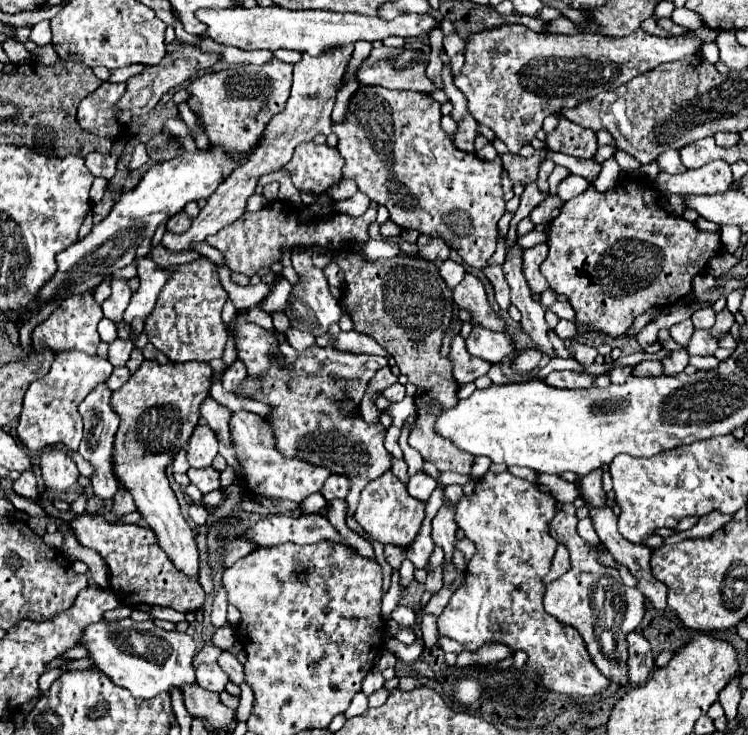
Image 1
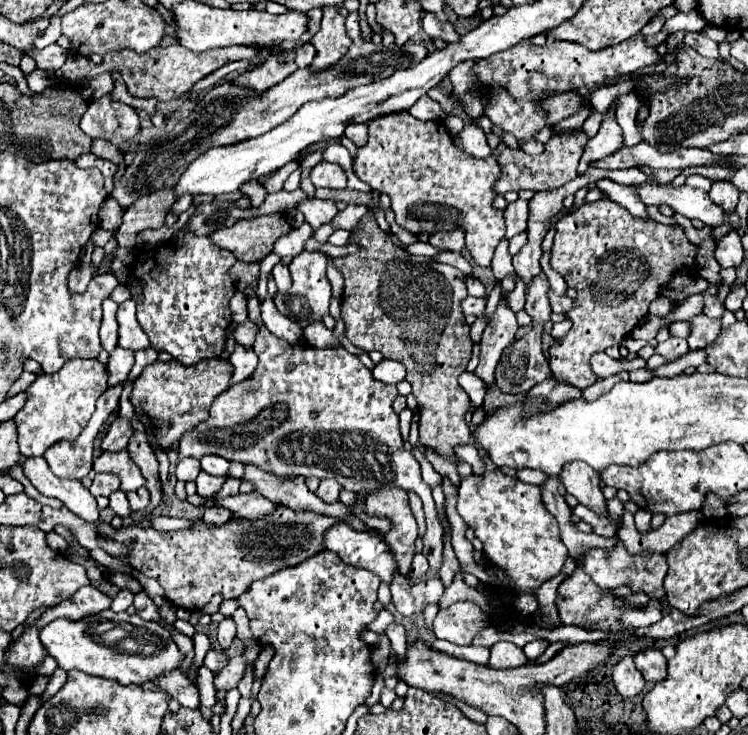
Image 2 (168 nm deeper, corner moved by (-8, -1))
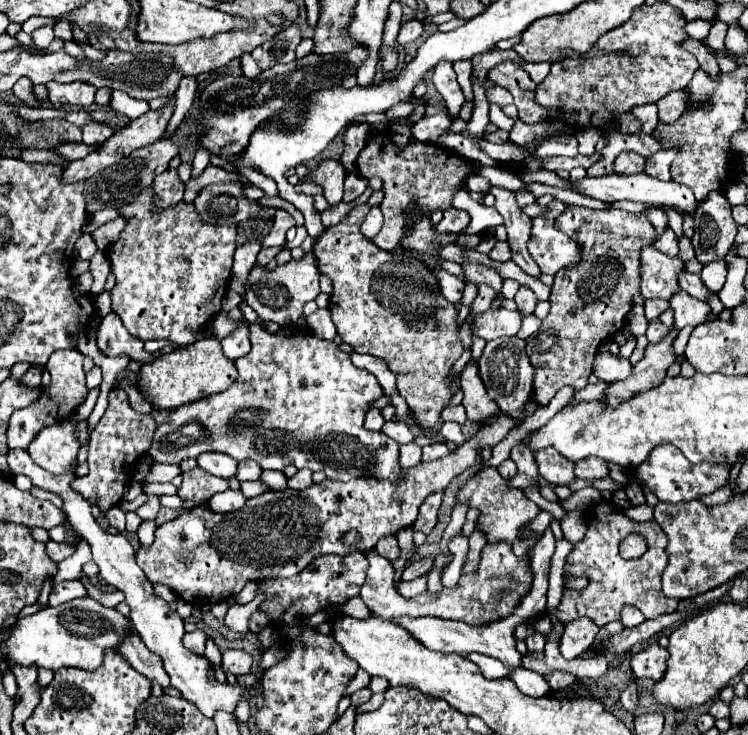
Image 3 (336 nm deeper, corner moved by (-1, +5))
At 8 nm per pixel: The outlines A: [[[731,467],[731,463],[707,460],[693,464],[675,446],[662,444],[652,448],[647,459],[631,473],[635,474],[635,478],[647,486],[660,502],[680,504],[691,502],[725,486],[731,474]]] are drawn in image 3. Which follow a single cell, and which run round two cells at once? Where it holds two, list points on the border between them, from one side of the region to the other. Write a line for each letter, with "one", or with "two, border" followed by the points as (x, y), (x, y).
A: one

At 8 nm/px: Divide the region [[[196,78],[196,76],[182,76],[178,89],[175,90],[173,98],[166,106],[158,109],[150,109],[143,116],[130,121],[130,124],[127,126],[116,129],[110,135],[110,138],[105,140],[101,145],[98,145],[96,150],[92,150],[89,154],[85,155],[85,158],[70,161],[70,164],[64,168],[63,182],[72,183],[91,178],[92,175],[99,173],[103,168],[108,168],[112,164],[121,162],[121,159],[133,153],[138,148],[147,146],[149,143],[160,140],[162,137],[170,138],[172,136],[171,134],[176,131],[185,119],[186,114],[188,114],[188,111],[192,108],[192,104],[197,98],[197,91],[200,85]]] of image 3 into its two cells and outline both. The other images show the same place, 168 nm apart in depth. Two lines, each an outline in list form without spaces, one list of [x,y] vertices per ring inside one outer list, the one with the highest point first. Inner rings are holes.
[[[182,76],[179,81],[178,89],[173,94],[174,109],[172,117],[167,123],[166,132],[164,132],[164,138],[170,138],[173,132],[179,127],[181,122],[185,119],[186,114],[192,108],[192,104],[197,98],[197,91],[199,83],[197,82],[196,76]]]
[[[172,98],[166,106],[158,109],[150,109],[149,112],[143,114],[143,116],[130,121],[130,124],[127,126],[116,129],[116,131],[110,135],[110,138],[105,140],[101,145],[98,145],[96,150],[92,150],[89,154],[85,155],[85,158],[70,161],[70,164],[64,168],[63,182],[72,183],[91,178],[92,175],[99,173],[103,168],[108,168],[108,166],[112,166],[112,164],[121,162],[121,159],[133,153],[138,148],[160,140],[164,132],[166,132],[167,123],[172,117],[174,104],[175,102]]]

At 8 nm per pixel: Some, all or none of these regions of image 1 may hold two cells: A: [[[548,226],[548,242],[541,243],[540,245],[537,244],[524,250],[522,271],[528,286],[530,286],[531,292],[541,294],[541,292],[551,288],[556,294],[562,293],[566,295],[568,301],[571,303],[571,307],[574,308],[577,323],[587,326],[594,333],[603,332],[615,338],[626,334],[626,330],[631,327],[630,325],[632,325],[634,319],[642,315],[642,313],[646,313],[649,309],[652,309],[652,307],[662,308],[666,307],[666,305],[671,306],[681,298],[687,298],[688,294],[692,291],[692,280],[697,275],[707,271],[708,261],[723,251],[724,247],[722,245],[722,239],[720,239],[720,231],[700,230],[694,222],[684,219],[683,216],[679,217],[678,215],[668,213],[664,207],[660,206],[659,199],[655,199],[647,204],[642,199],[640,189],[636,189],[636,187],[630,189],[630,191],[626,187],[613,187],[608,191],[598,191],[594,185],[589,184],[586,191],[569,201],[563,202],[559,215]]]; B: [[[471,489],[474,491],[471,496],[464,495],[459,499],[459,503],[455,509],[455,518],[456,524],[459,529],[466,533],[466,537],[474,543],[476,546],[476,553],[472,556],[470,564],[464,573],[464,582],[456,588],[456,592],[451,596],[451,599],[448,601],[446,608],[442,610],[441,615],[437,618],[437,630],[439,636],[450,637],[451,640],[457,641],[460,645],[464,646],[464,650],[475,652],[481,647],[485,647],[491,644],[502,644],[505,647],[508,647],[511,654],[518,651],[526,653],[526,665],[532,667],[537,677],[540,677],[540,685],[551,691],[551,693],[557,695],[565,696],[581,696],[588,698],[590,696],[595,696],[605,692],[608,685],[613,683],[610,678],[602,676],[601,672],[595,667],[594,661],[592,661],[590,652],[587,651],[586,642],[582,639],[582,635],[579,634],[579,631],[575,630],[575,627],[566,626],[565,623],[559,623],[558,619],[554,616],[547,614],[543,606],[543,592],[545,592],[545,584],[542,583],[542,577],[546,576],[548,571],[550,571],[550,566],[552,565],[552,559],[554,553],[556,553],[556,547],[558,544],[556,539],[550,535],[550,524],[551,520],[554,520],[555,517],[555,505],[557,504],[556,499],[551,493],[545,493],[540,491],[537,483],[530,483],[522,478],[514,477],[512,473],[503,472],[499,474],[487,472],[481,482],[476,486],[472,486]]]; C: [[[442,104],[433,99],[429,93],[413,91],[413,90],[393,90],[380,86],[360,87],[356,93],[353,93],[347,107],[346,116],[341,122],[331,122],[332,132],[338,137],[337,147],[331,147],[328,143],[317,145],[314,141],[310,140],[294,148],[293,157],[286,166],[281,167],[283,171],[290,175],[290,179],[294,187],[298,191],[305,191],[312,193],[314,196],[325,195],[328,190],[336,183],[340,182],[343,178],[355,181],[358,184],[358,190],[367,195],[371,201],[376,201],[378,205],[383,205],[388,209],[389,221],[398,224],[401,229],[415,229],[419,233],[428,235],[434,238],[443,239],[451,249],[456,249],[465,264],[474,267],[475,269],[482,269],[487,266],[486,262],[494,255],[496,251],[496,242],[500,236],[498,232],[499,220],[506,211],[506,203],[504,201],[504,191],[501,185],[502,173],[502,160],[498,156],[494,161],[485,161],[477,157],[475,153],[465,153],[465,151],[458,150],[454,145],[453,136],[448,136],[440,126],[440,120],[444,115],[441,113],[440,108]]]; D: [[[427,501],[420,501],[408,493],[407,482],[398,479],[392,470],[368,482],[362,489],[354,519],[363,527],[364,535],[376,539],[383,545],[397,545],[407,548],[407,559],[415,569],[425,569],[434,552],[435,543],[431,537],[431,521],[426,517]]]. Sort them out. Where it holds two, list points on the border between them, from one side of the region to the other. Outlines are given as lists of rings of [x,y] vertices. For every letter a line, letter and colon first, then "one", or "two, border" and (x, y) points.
A: two, border (547, 243), (547, 255), (539, 269), (549, 287)
B: one
C: two, border (337, 147), (337, 151), (344, 160), (341, 166), (343, 177)
D: two, border (426, 517), (421, 522), (417, 535), (406, 547)

